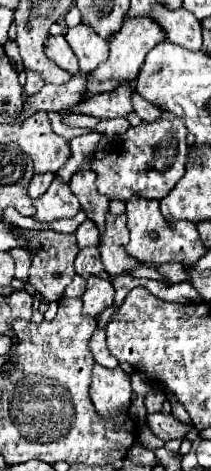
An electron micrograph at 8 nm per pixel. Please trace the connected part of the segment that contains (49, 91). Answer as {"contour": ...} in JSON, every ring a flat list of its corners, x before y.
{"contour":[[74,73,66,85,44,85,36,95,26,97,22,117,16,123,22,123,26,117,38,111,62,111,74,107,82,101,82,89,86,89,84,73]]}

